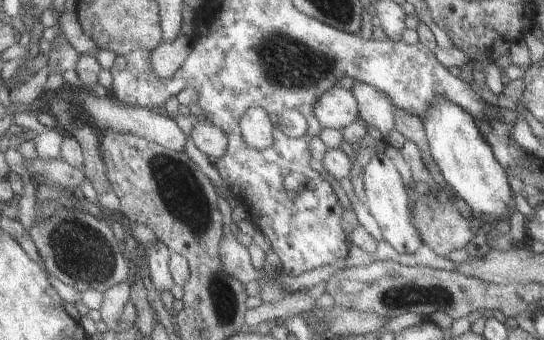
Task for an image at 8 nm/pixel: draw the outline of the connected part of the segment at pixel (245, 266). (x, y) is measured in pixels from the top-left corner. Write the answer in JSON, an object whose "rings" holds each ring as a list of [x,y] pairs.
{"rings":[[[233,233],[226,235],[221,243],[221,259],[225,271],[242,280],[242,283],[260,280],[261,271],[253,264],[251,249],[242,245]]]}

